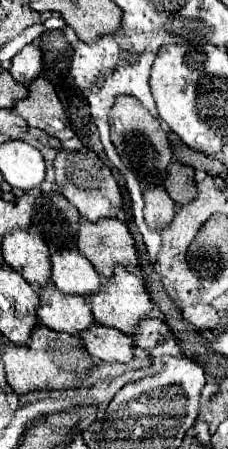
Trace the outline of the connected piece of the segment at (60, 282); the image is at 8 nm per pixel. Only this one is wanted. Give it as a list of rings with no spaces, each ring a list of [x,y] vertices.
[[[78,251],[52,253],[54,285],[66,295],[92,295],[102,287],[102,277]]]

